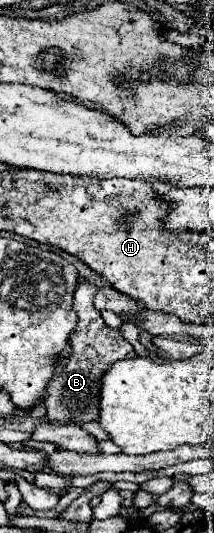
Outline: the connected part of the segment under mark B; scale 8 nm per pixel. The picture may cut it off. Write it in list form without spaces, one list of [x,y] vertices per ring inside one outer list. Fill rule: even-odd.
[[[80,281],[74,291],[74,311],[78,315],[78,325],[70,335],[68,357],[50,379],[46,389],[48,395],[44,399],[46,419],[50,423],[82,425],[88,421],[96,421],[100,417],[100,379],[104,371],[108,371],[114,361],[126,359],[134,351],[118,329],[112,329],[102,321],[100,313],[94,309],[94,293],[96,287],[88,281]]]

